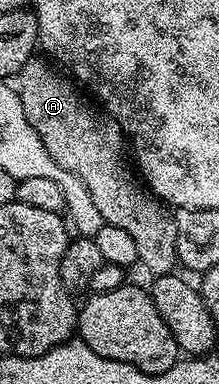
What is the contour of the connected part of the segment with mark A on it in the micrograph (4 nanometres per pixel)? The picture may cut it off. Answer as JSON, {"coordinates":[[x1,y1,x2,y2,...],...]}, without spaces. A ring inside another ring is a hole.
{"coordinates":[[38,56,30,58,28,64,24,64,24,68,16,75,16,91,24,108,24,116,60,168,67,169,83,182,91,193,92,204,96,204,99,208,105,225,124,228,124,232,132,236,132,241,136,243,138,262,146,265,151,270,151,275,171,273,179,265,178,225,174,223,171,207,155,198,141,181,138,183,134,179,135,171,128,161,128,142,117,122,103,113,93,101,85,102,82,99,83,91,61,69,55,68,49,61,41,62,40,58]]}

